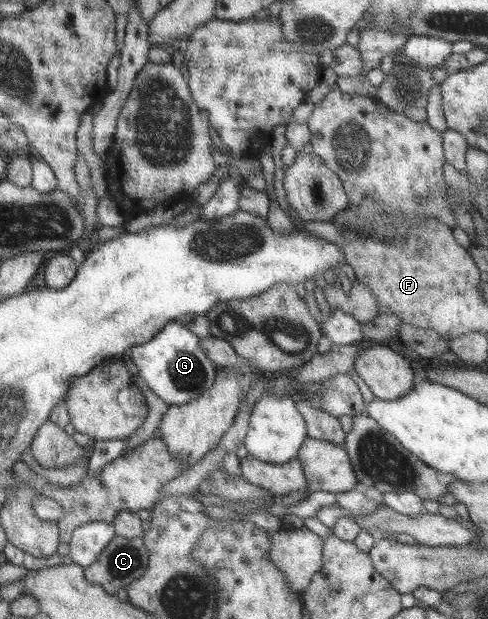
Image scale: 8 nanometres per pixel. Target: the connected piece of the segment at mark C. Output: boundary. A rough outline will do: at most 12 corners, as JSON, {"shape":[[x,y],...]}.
{"shape":[[115,535],[85,578],[110,594],[142,578],[142,535]]}

